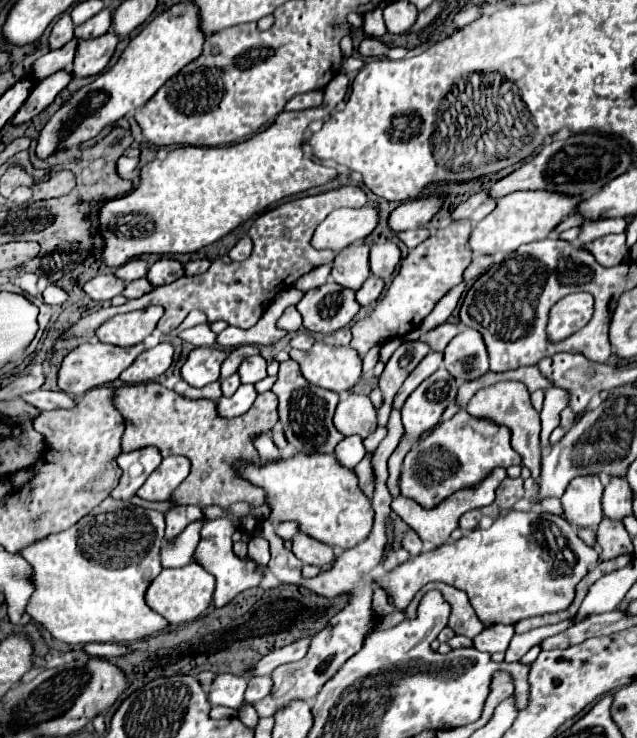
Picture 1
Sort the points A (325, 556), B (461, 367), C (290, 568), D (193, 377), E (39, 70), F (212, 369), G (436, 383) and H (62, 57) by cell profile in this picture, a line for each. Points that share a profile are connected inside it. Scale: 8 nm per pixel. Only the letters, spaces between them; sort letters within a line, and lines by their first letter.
A
B
C
D F
E H
G

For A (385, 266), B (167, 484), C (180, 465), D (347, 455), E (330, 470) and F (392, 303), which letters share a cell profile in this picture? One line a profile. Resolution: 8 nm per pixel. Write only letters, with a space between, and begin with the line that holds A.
A
B C
D
E
F

